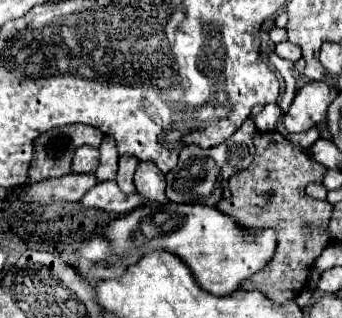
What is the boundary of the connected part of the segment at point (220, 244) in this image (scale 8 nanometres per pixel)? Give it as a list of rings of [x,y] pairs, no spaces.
[[[167,203],[163,207],[141,205],[125,217],[119,217],[105,225],[101,237],[111,241],[113,253],[99,263],[91,263],[85,257],[77,257],[75,251],[63,247],[57,247],[57,251],[61,253],[61,259],[67,265],[73,265],[73,269],[79,271],[81,277],[99,281],[121,277],[125,269],[137,263],[143,255],[163,249],[177,255],[191,269],[199,287],[213,295],[231,295],[233,291],[237,291],[243,279],[251,277],[267,265],[277,245],[273,229],[263,229],[259,231],[259,235],[249,235],[231,217],[223,215],[215,207],[199,203]]]

